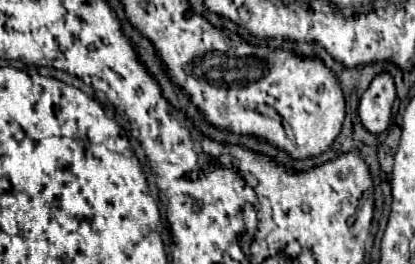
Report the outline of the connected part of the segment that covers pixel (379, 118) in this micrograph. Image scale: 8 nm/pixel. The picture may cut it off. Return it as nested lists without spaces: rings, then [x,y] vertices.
[[[387,71],[377,73],[359,103],[359,117],[367,131],[375,135],[387,131],[391,123],[391,109],[393,109],[395,97],[397,97],[397,91],[395,91],[395,81],[391,73]]]

